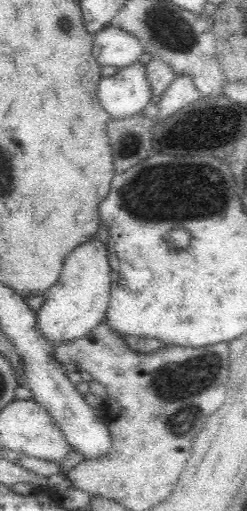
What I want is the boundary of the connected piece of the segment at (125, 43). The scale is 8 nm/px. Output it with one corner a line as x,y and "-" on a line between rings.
108,25
94,34
91,54
100,66
128,67
143,52
140,40
119,27

